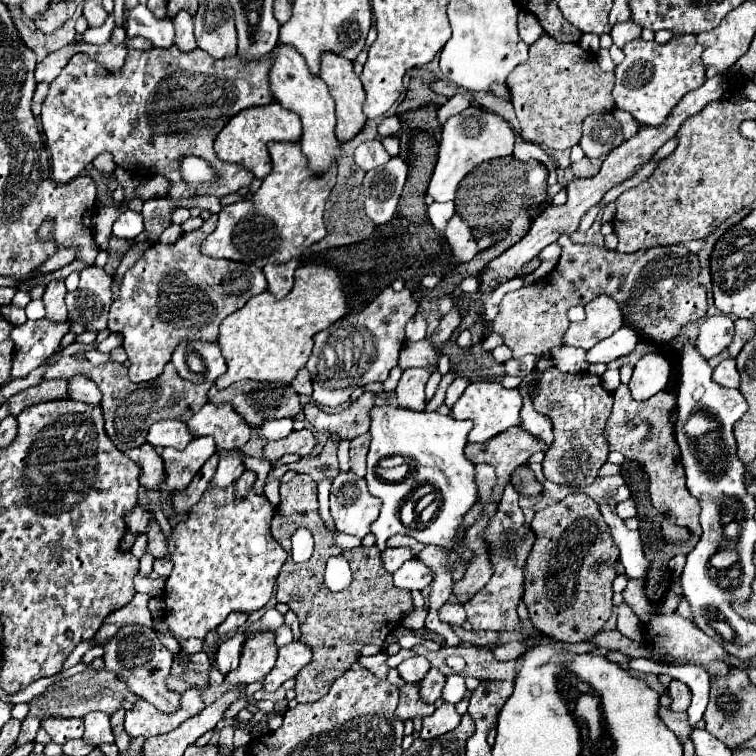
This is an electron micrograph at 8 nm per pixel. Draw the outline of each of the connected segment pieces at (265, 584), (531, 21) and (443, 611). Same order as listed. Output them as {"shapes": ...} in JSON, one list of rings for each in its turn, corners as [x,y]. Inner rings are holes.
{"shapes":[[[[235,482],[227,488],[211,486],[205,490],[201,500],[189,510],[187,520],[179,522],[171,528],[171,534],[165,536],[159,528],[159,522],[153,518],[147,524],[147,540],[149,540],[149,552],[155,558],[167,558],[173,562],[173,572],[167,578],[167,586],[163,592],[165,600],[165,620],[169,628],[181,636],[181,638],[205,638],[209,630],[215,630],[231,612],[255,612],[263,608],[271,594],[275,580],[279,576],[279,570],[289,556],[281,544],[271,536],[271,518],[275,514],[275,506],[267,500],[265,494],[255,494],[253,488],[239,498],[235,496]]],[[[519,12],[517,28],[519,28],[519,36],[523,38],[525,44],[533,44],[541,36],[541,32],[543,32],[539,20],[535,16],[527,14],[527,12]]],[[[443,604],[439,608],[439,618],[441,622],[447,622],[447,624],[463,624],[467,618],[465,618],[465,610],[461,604]]]]}

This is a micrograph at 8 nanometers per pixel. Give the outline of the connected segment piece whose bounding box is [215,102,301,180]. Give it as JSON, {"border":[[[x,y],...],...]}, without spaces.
{"border":[[[279,102],[267,104],[267,106],[257,106],[257,108],[247,108],[243,110],[237,118],[231,118],[231,122],[219,132],[215,140],[215,152],[221,160],[235,162],[245,166],[255,174],[255,178],[265,178],[271,172],[271,158],[267,150],[267,142],[279,140],[279,142],[297,142],[301,138],[301,118],[285,110]]]}

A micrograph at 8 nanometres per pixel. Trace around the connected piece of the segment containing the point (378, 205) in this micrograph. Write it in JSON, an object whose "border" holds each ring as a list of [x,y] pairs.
{"border":[[[395,156],[381,168],[369,170],[363,180],[365,214],[375,224],[385,224],[393,218],[401,190],[407,180],[407,164]]]}

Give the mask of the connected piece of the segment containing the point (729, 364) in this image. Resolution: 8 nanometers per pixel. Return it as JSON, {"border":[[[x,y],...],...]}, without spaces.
{"border":[[[723,360],[715,370],[713,370],[713,380],[725,388],[739,388],[739,372],[735,366],[735,360]]]}

